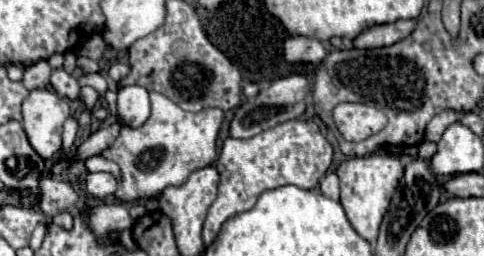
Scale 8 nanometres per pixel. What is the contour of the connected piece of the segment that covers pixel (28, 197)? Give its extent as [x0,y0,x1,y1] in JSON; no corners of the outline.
[18,176,86,216]

